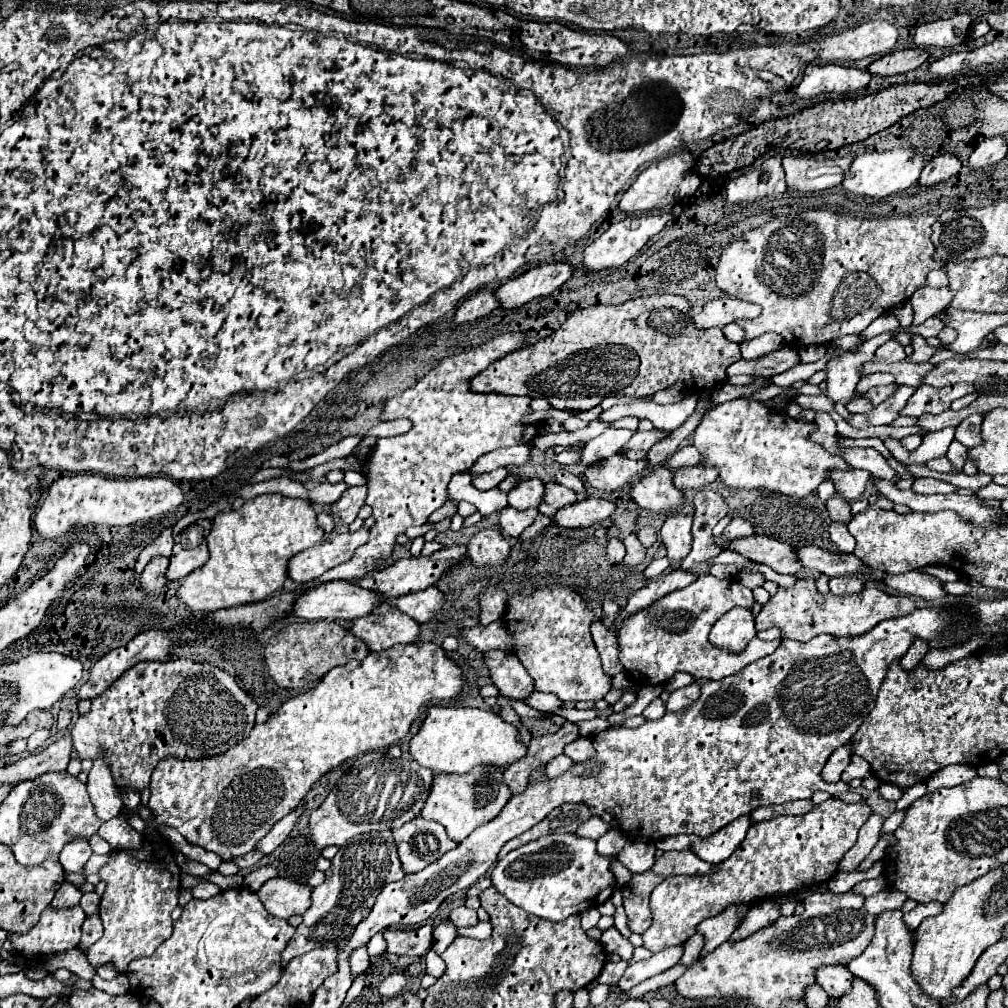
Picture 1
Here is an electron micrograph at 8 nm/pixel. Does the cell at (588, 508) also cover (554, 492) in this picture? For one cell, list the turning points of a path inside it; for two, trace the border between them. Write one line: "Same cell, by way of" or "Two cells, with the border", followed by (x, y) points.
Two cells, with the border (552, 518), (555, 516), (555, 513), (559, 509), (561, 509), (561, 507), (571, 506), (573, 503), (576, 503), (578, 501)

